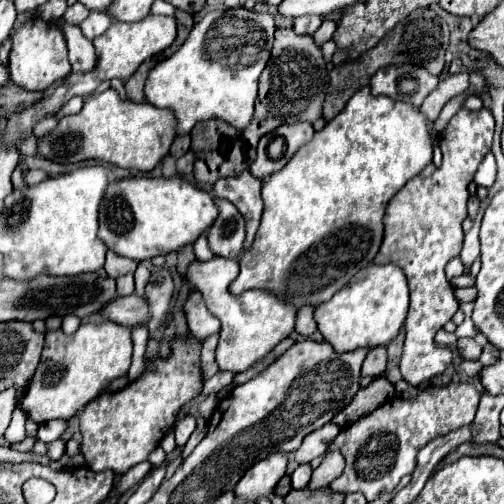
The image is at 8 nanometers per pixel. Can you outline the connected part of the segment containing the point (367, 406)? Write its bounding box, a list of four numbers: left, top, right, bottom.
[332,376,394,426]

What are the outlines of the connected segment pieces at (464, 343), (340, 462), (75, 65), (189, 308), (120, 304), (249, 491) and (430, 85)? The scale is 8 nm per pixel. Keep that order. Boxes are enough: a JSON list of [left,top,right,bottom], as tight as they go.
[[458,338,482,360],[308,452,344,490],[56,18,96,72],[184,290,220,340],[100,296,148,326],[234,452,286,502],[370,66,438,108]]

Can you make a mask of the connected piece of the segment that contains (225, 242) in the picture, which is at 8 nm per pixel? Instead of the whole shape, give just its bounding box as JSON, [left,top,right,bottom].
[206,198,244,258]

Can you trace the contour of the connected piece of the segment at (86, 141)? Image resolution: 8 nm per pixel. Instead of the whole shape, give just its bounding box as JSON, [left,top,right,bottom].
[38,90,176,172]

